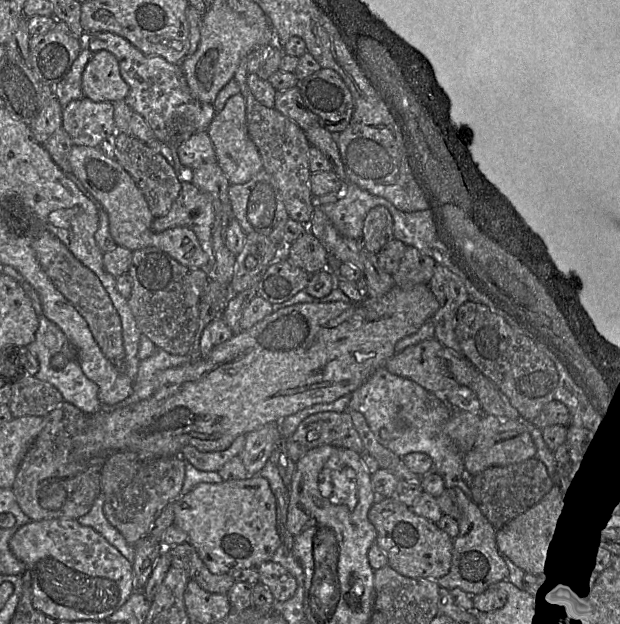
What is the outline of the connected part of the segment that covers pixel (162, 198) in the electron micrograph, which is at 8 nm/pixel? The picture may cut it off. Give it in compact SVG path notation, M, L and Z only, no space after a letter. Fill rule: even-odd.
M116 132L115 160L132 177L144 195L153 217L160 218L166 215L182 190L182 182L166 159L129 133Z

